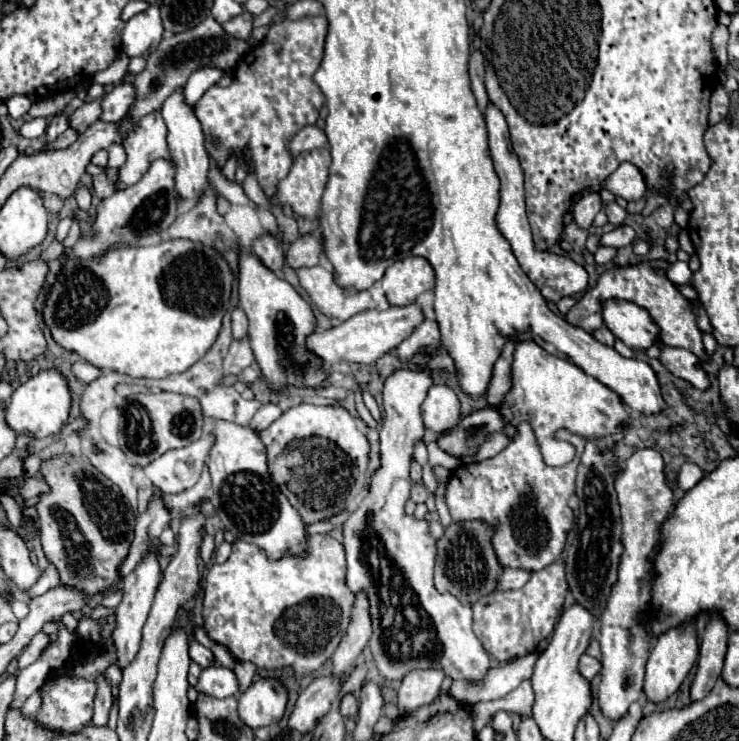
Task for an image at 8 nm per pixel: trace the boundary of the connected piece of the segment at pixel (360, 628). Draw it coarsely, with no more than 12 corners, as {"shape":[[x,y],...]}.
{"shape":[[354,593],[350,625],[332,657],[346,673],[370,635],[368,595]]}

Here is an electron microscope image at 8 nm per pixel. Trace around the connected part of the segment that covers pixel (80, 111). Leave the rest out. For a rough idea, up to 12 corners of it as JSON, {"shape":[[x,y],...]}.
{"shape":[[88,99],[74,111],[74,131],[84,131],[98,119],[98,99]]}

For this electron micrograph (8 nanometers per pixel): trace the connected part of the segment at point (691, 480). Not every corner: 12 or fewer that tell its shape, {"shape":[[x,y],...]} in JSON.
{"shape":[[684,463],[678,473],[678,483],[690,491],[704,471],[696,463]]}

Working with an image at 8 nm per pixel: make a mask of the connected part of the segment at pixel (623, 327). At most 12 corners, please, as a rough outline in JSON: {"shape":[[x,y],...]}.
{"shape":[[608,299],[604,323],[630,349],[658,343],[658,325],[636,303]]}

